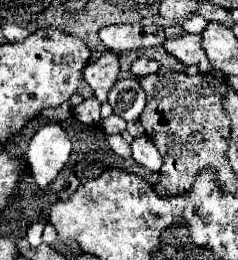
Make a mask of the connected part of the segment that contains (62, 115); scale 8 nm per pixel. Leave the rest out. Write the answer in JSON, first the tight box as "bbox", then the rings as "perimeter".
{"bbox":[39,102,71,122],"perimeter":[[[63,102],[63,104],[57,106],[57,108],[47,108],[47,110],[39,112],[39,116],[49,118],[49,120],[57,120],[57,122],[67,120],[67,118],[71,116],[71,104],[69,104],[69,102]]]}

